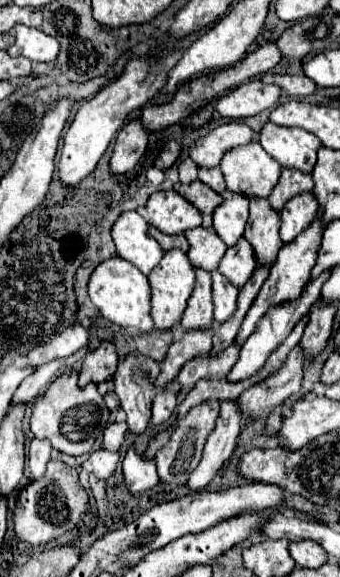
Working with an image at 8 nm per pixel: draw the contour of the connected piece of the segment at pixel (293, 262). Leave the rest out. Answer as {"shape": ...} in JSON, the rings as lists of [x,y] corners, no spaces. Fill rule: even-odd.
{"shape":[[[318,214],[318,220],[308,228],[304,230],[294,242],[286,244],[280,252],[278,252],[278,258],[274,262],[274,266],[270,268],[270,276],[268,280],[264,282],[258,298],[254,300],[252,308],[248,310],[244,322],[242,322],[242,328],[240,328],[240,334],[238,334],[238,340],[236,344],[242,344],[248,340],[250,334],[254,334],[254,328],[258,326],[258,320],[262,320],[262,316],[274,308],[274,304],[284,304],[286,300],[294,300],[294,296],[300,296],[302,294],[302,288],[308,284],[310,280],[310,270],[314,268],[316,264],[316,252],[318,252],[318,246],[320,246],[320,240],[322,240],[322,232],[320,232],[320,214]]]}

